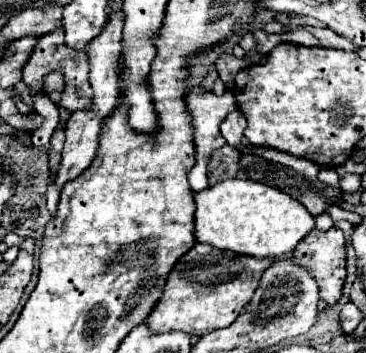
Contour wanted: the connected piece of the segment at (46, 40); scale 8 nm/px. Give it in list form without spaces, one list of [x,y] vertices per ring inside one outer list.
[[[57,27],[37,39],[37,45],[23,67],[23,81],[31,89],[41,89],[43,75],[57,67],[65,73],[65,85],[81,87],[87,81],[87,53],[65,45],[63,27]]]

